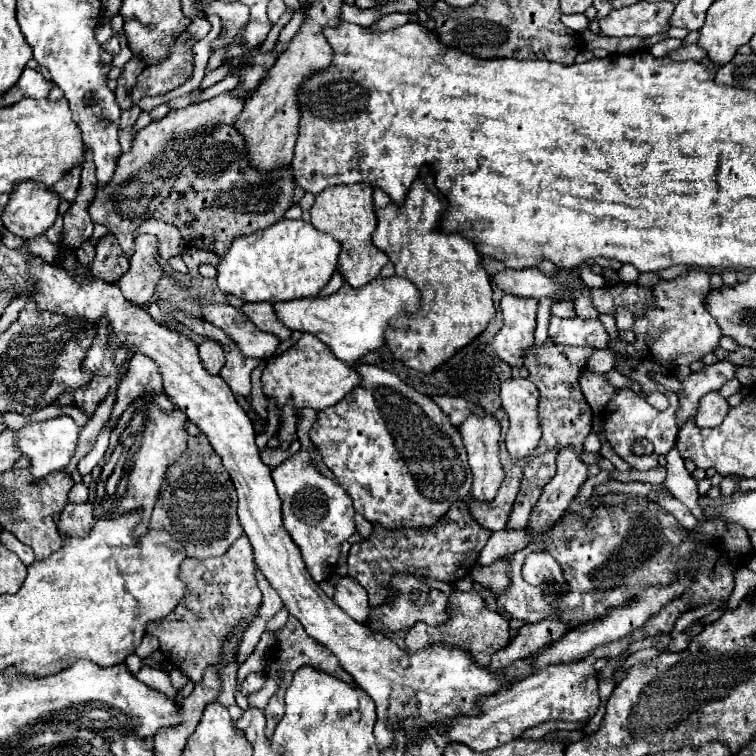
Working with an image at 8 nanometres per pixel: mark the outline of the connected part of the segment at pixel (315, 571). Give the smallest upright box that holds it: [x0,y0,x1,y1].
[272,448,356,582]

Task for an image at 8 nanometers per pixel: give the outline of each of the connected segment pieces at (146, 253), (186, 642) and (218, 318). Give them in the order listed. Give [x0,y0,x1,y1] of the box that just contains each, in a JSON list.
[[116,234,162,306],[148,534,262,682],[200,300,280,360]]

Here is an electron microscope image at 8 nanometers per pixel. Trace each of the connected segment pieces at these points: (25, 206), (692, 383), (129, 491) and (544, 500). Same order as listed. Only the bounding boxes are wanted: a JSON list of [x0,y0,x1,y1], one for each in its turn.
[[4,182,60,240],[676,360,736,428],[90,392,190,536],[530,446,588,530]]

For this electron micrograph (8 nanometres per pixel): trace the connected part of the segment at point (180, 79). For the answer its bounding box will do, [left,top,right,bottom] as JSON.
[130,32,194,104]

